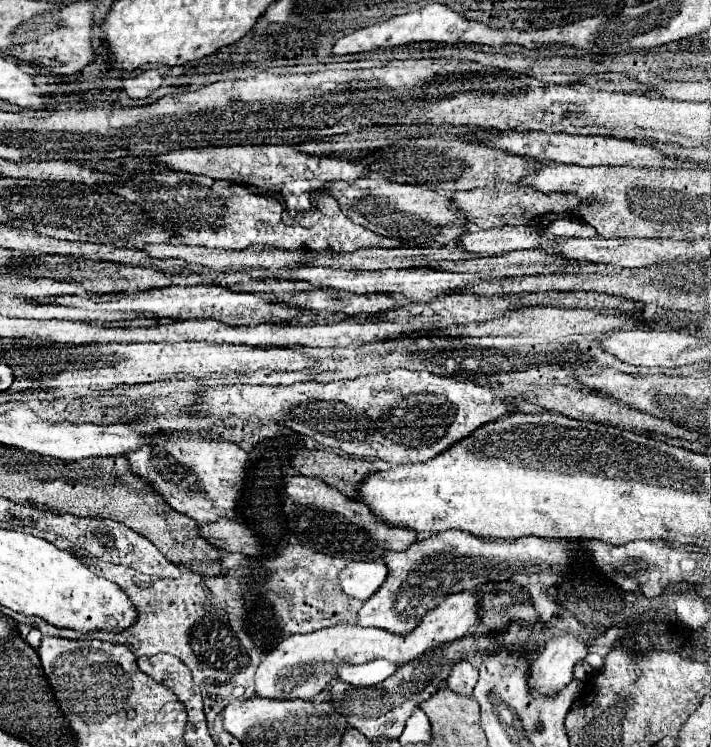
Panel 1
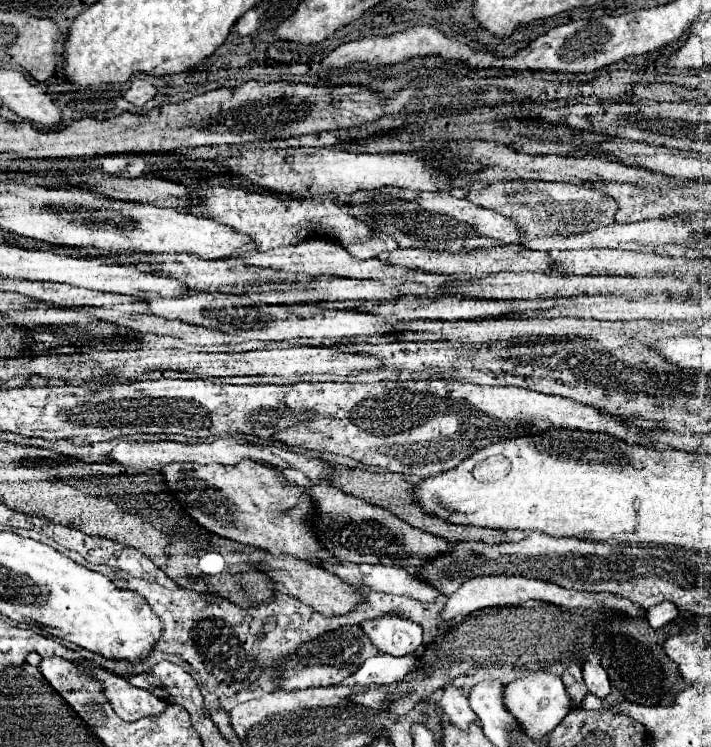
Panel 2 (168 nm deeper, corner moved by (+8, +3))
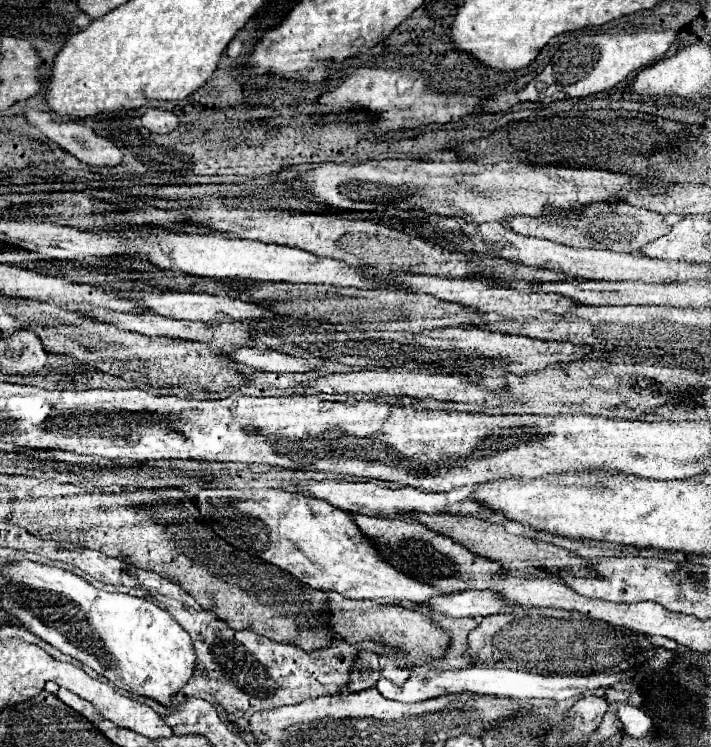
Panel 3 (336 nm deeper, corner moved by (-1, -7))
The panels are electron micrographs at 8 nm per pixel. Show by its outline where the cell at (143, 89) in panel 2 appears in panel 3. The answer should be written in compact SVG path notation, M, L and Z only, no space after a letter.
M148 108L144 114L142 114L142 126L148 128L150 132L158 132L158 134L164 134L164 132L170 132L174 130L180 120L176 118L174 112L168 112L168 110L160 110L160 108Z

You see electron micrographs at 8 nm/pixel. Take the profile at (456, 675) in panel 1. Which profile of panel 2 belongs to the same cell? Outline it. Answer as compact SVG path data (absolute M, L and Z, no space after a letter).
M451 686L451 688L445 690L445 694L443 694L443 698L441 698L439 704L441 704L441 708L445 710L449 722L451 722L453 726L457 726L459 730L467 730L469 724L473 724L473 722L477 720L475 712L473 712L471 706L469 706L469 700L467 700L467 698L463 696L463 692L461 692L459 688L455 688L455 686Z

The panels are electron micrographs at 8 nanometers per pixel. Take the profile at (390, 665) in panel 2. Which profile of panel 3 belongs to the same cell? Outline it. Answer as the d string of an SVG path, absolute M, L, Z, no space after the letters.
M432 666L424 668L422 672L412 674L404 684L392 684L390 680L380 678L376 688L382 692L384 698L400 700L400 702L420 702L438 698L442 694L494 694L494 696L508 696L508 698L552 698L552 700L566 700L570 696L578 696L586 690L606 688L620 680L626 680L628 674L590 674L590 676L542 676L528 670L510 670L510 668L490 668L490 666L472 666L464 670L436 670Z

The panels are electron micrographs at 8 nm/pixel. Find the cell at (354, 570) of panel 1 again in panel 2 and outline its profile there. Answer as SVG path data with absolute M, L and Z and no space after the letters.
M373 566L373 572L363 576L363 586L377 592L409 596L419 602L437 602L443 596L443 592L433 584L427 584L405 568L395 566Z

